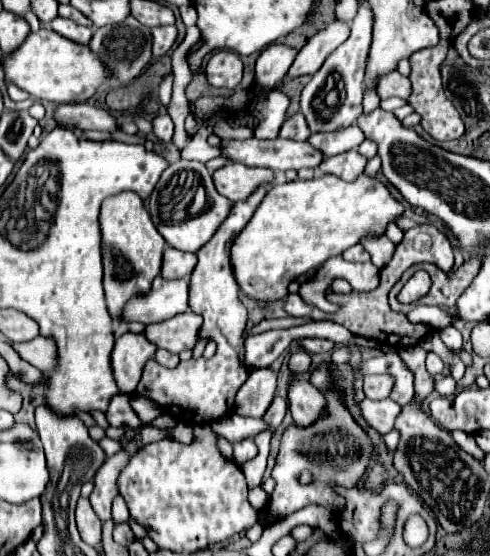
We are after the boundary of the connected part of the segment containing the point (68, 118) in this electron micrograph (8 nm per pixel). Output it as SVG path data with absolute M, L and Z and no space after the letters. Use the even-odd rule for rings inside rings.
M87 103L57 105L53 117L59 125L69 129L79 129L79 131L89 131L89 129L115 131L117 129L117 119L107 109L99 109Z

